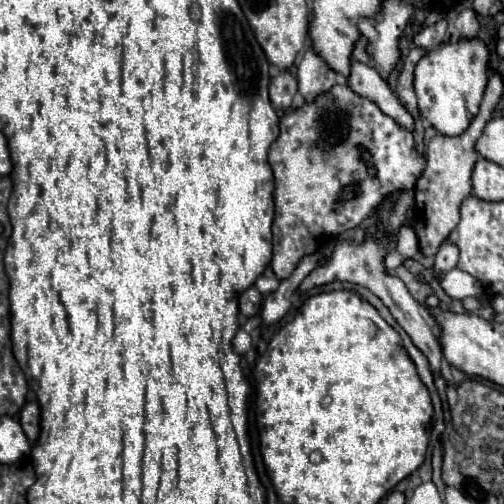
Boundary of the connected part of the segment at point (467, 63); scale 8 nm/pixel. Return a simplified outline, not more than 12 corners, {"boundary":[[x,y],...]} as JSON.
{"boundary":[[444,42],[420,58],[420,114],[458,136],[478,114],[490,50]]}

